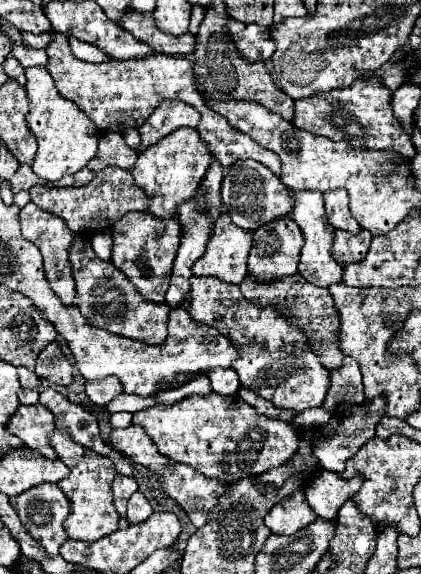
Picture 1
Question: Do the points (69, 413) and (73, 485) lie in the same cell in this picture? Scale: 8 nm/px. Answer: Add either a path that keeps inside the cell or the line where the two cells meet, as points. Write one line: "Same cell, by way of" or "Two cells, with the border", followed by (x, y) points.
Two cells, with the border (55, 429), (64, 431), (78, 444), (83, 444), (97, 453), (111, 458), (114, 461), (117, 474)

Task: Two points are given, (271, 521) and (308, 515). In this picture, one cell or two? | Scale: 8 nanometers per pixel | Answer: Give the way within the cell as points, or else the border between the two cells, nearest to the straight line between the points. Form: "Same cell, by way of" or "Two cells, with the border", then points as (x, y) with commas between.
Same cell, by way of (289, 518)

